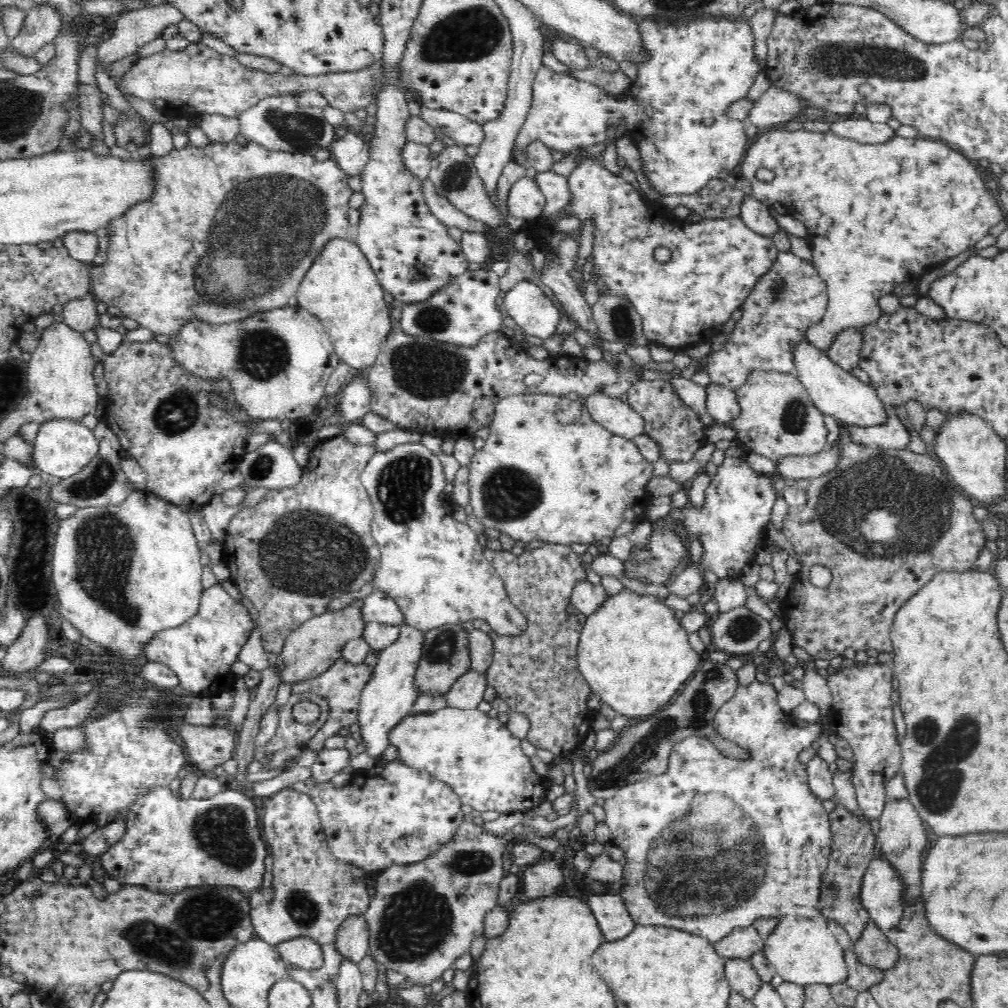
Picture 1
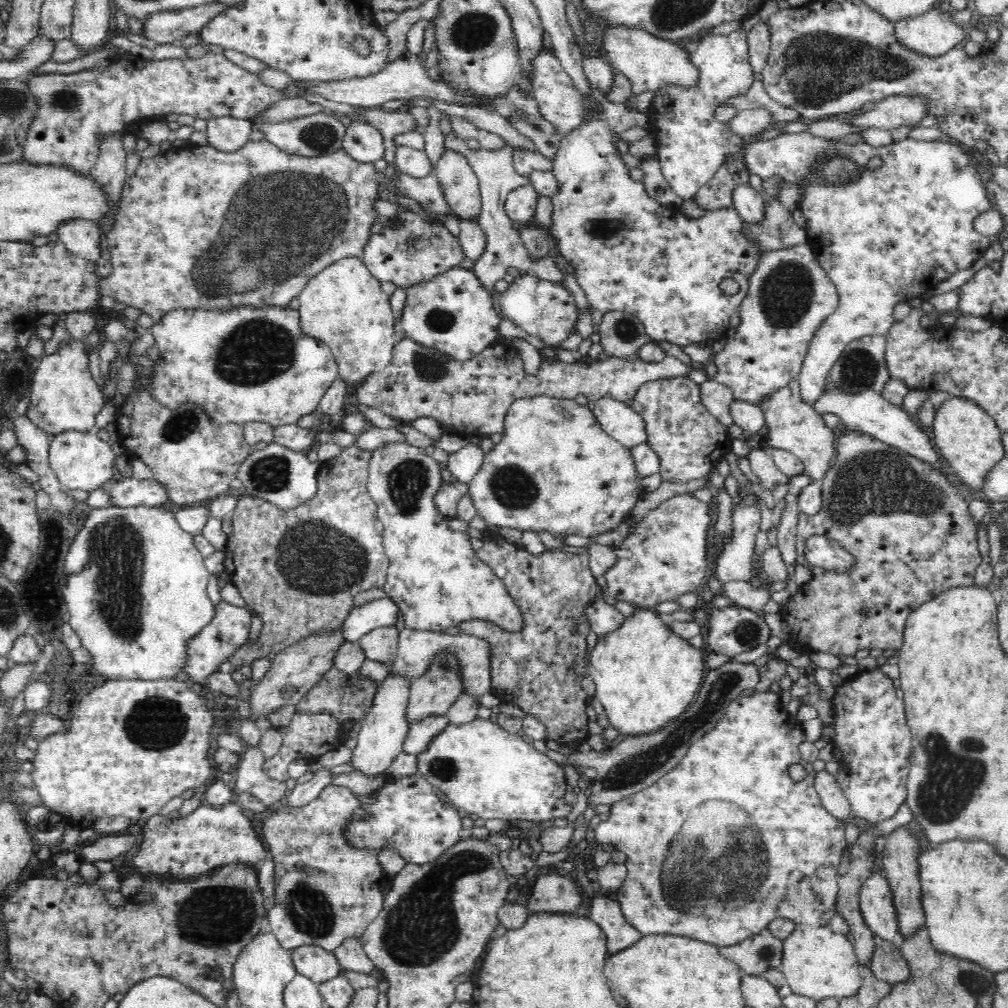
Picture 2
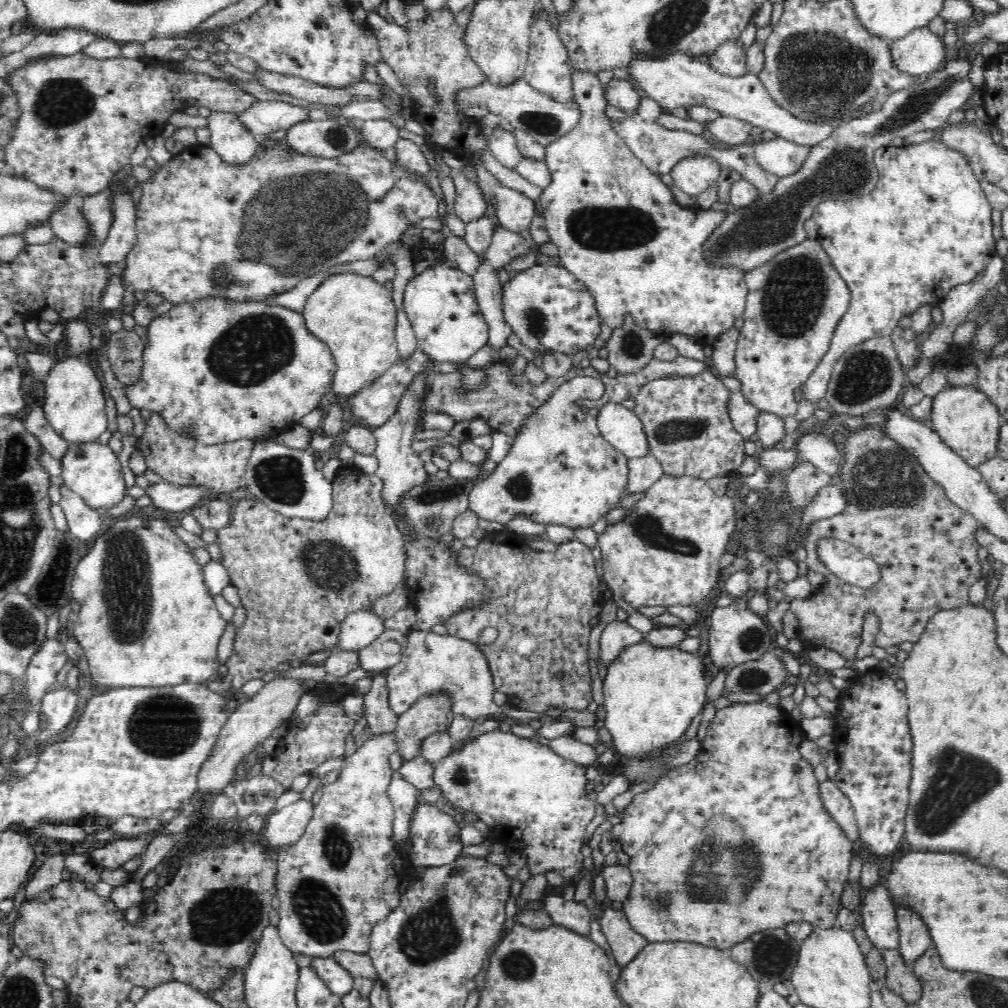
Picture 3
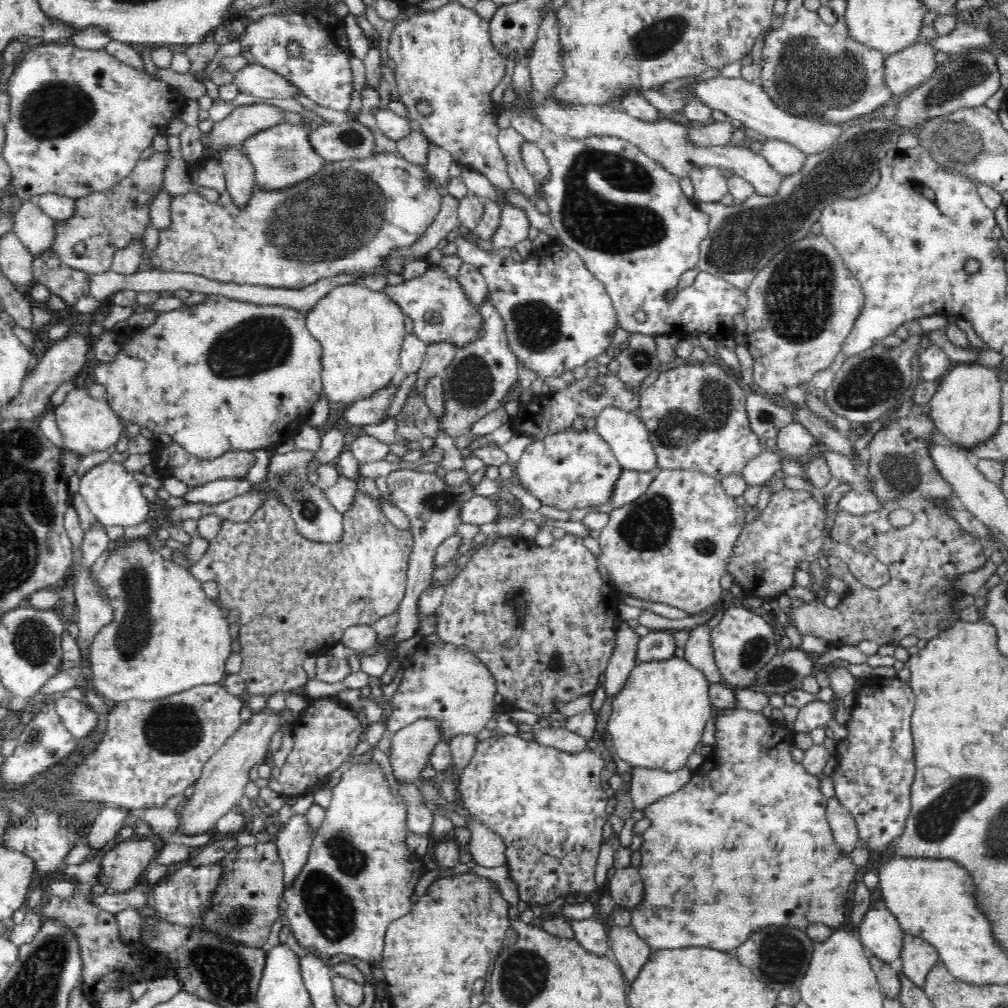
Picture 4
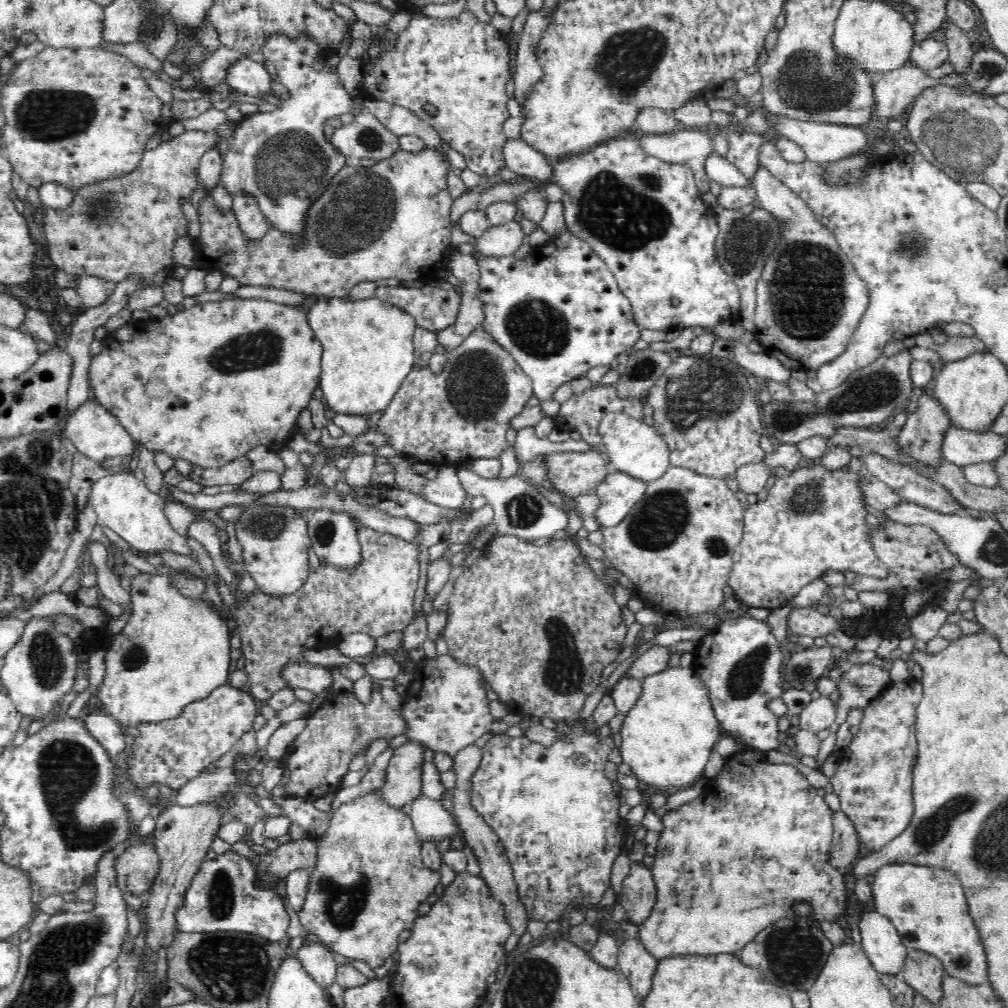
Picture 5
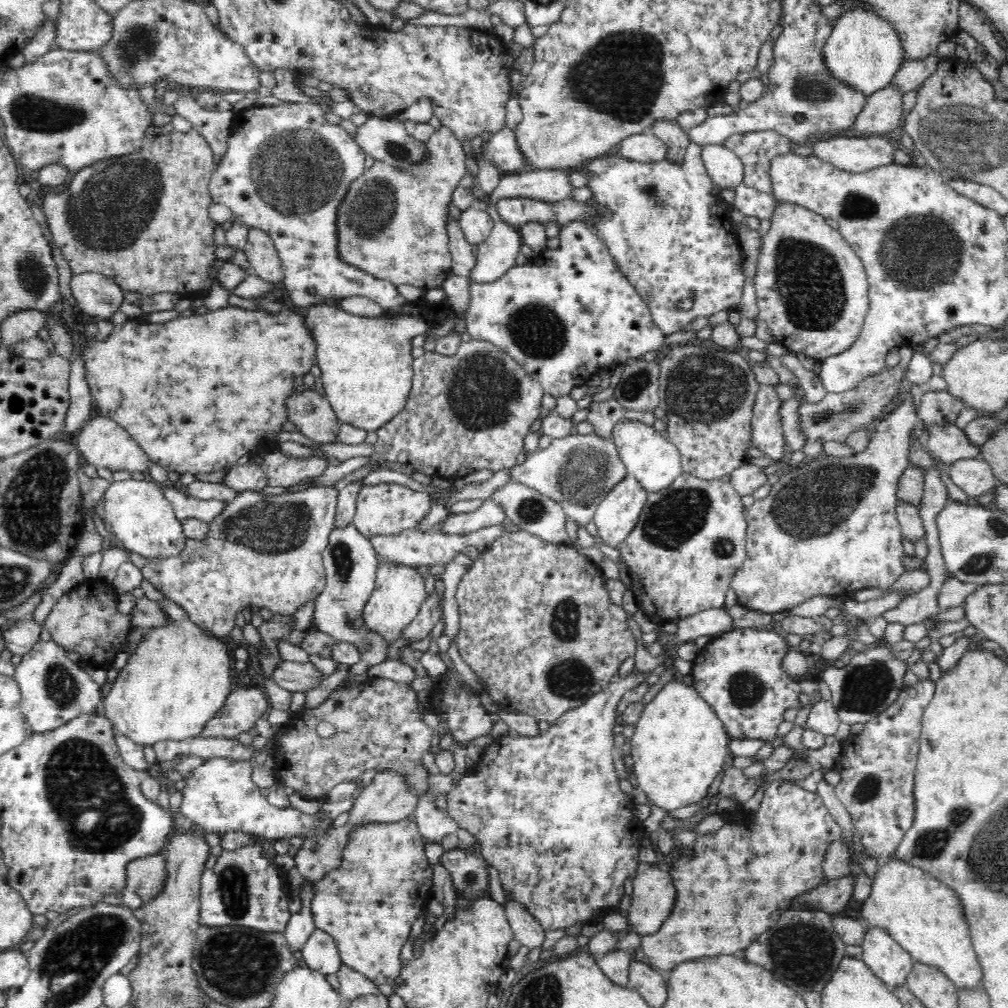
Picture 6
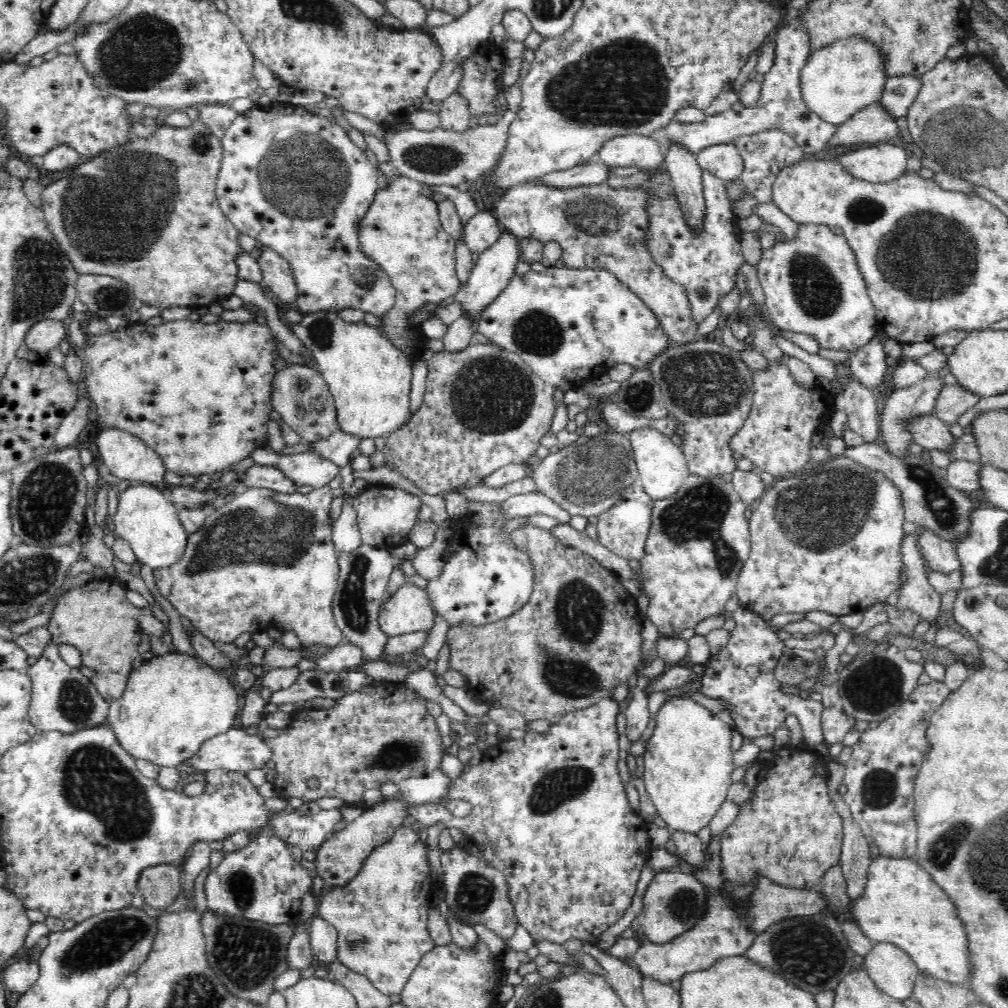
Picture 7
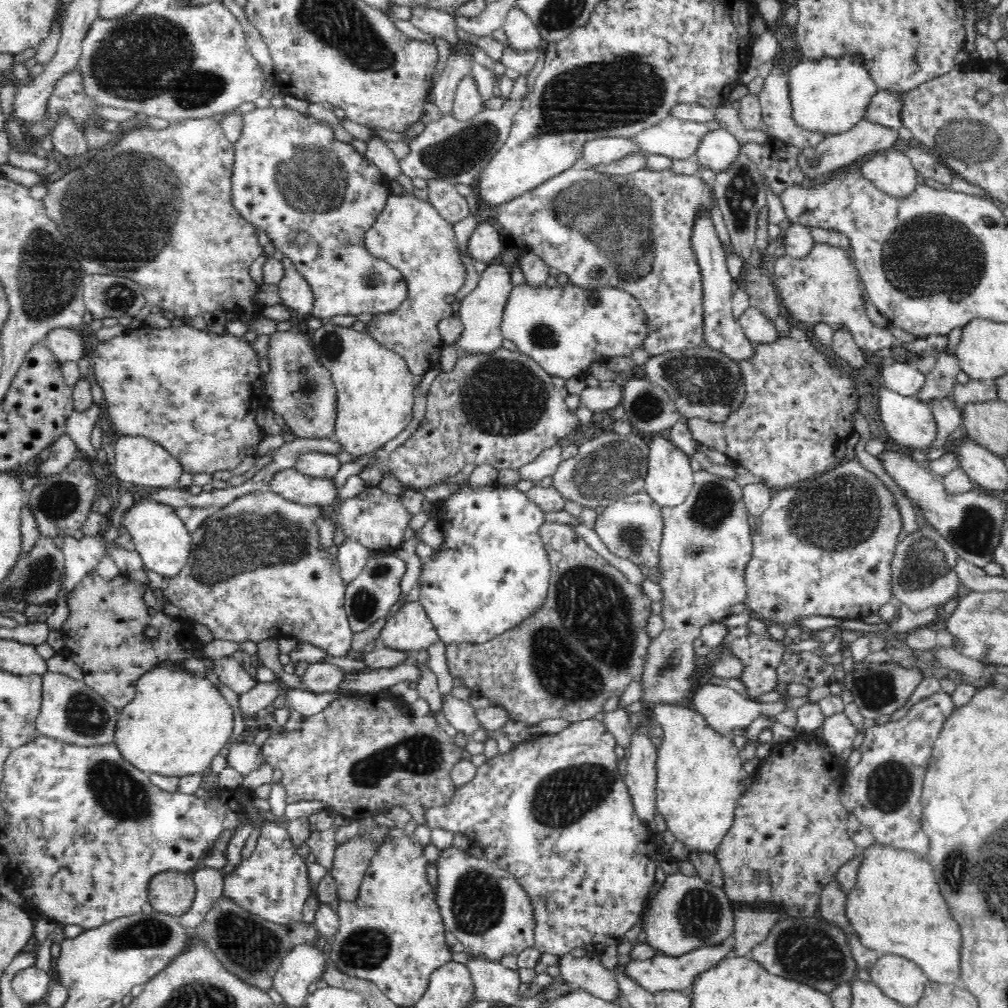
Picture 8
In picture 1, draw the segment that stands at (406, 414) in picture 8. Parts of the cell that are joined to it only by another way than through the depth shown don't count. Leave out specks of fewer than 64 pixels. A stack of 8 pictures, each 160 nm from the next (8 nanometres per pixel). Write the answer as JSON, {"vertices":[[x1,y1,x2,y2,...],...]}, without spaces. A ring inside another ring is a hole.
{"vertices":[[331,237,312,260,310,268,295,290,299,305,320,319,330,335,340,361,346,361,352,368,366,370,376,359,386,335,390,332,390,315,384,301,384,289,377,280,371,264,360,247,348,237]]}

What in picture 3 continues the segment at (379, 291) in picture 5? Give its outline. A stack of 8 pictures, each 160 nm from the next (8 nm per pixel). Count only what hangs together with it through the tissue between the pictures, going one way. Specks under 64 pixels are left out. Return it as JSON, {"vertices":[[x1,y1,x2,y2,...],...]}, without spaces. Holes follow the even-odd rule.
{"vertices":[[434,265,414,276,405,286,403,306,418,348,437,364,464,363,488,343,488,323,477,301,473,276,458,268]]}

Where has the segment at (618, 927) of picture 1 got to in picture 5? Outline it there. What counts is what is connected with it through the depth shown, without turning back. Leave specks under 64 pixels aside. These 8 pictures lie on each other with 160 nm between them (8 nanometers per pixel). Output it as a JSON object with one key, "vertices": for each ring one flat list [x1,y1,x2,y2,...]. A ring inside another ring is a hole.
{"vertices":[[624,938,618,945,617,969,640,999,650,990,651,977,654,976,658,962,638,938]]}

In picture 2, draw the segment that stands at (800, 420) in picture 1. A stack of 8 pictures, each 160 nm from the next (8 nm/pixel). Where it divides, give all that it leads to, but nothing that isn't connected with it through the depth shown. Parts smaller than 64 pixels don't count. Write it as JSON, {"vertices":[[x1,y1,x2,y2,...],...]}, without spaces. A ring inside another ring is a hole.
{"vertices":[[798,379,789,380,784,386,776,387,758,400,762,411,763,428,766,428,766,444,770,448,784,450,797,456,805,466,805,472,813,482,820,482,830,469,834,458,835,442,840,430,832,430,813,405,802,399]]}

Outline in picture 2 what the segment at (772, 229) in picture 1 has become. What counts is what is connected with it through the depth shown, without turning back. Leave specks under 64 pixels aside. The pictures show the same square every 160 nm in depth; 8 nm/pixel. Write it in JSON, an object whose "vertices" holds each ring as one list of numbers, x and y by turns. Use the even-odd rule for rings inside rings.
{"vertices":[[742,184,734,190,733,208,736,209,745,224,758,224,766,218,766,199,750,184]]}

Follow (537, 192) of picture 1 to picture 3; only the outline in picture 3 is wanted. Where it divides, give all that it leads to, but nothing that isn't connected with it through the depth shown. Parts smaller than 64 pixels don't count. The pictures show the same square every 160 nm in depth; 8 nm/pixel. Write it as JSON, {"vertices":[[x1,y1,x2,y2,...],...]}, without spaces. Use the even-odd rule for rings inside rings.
{"vertices":[[470,158,478,175,482,191,494,192,496,197,496,216,502,225,520,233,530,226,532,218,536,216,536,204,525,194,504,186,492,173,482,166,479,158]]}

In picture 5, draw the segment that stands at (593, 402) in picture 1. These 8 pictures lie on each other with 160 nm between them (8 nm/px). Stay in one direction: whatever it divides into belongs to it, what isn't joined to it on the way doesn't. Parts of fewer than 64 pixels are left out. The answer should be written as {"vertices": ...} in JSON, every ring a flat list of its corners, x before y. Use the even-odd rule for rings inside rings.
{"vertices":[[609,412,606,413,598,424,598,434,601,438,601,444,604,444,605,454,611,460,612,469,619,472,629,474,629,476,637,477,644,480,647,484,658,480,668,468,669,454,666,443,661,436,651,427,649,421,645,422,641,417,633,417,627,413]]}

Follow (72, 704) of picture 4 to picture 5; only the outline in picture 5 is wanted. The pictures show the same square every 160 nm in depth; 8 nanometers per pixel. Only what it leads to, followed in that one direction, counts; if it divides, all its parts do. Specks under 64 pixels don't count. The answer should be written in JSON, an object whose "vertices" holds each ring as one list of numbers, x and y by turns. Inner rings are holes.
{"vertices":[[83,711,79,715,83,729,98,742,107,754,116,756,126,752,124,733,119,724,108,714,89,714]]}

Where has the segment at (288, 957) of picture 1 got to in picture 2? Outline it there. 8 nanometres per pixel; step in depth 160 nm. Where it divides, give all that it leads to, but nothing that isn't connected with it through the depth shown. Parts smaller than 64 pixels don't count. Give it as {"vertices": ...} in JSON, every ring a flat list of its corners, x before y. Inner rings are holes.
{"vertices":[[300,945,294,950,292,958,297,974,306,976,316,984,330,980,342,970,333,952,316,945]]}

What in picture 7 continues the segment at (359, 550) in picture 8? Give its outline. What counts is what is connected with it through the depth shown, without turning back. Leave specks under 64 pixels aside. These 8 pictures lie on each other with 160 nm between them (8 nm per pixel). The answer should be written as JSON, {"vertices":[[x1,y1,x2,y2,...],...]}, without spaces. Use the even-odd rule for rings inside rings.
{"vertices":[[352,498,342,504,332,527,332,541,337,552,350,552,362,544,357,525,357,513]]}

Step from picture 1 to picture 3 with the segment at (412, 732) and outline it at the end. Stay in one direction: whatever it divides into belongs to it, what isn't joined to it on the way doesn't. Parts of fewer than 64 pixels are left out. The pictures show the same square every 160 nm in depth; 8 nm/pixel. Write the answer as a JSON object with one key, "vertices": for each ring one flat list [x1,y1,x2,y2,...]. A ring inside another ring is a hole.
{"vertices":[[496,729,488,730,485,734,480,734,480,736,472,738,472,740,466,742,462,748,451,750,443,758,436,760,433,763,433,781,435,786,441,790,442,798,446,798,446,800,449,800,449,802,466,812,474,812,474,814,477,814,479,820,485,822,490,829,500,830,505,834,509,831,516,834,516,830,526,830,526,844,528,844,528,846,526,846,526,853,524,853,524,856,530,873,543,874,544,871,554,870,558,871,558,873,565,878,566,882,575,884,577,880,580,879,582,870,584,870,584,856,581,847,584,846,584,840,586,839,585,831,588,824,590,824,594,819,594,816,596,816,595,798,589,797,586,792,586,784,588,784,586,769,587,768,584,766,578,766,571,760,566,760,558,756,558,754,555,754,549,748,549,745,542,745,538,743,538,741,531,741,527,738,518,737,516,734,511,733,511,731,501,732,500,729]]}

